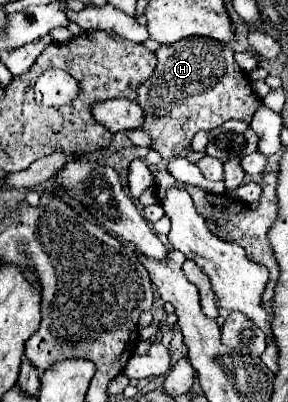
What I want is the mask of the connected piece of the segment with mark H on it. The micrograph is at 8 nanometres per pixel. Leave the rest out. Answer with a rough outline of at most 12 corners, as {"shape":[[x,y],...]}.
{"shape":[[161,46],[139,88],[165,160],[199,130],[251,122],[259,98],[235,50]]}

